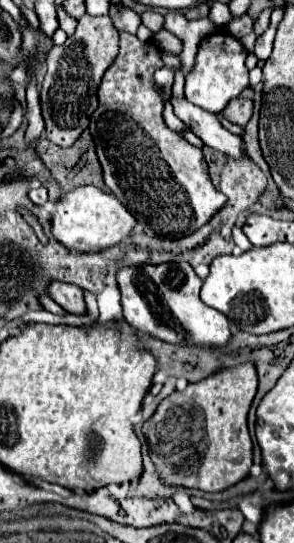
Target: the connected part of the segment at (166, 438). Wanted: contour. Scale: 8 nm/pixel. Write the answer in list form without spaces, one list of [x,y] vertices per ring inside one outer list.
[[[242,363],[198,383],[190,383],[182,393],[172,393],[158,405],[156,413],[144,421],[142,433],[148,439],[150,459],[164,485],[216,493],[236,485],[248,475],[252,465],[252,439],[246,415],[256,387],[256,367]]]

